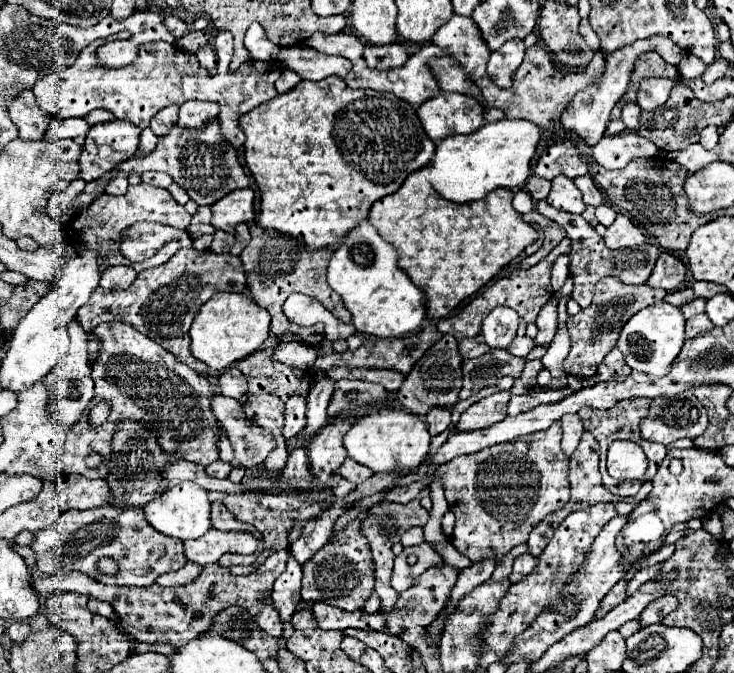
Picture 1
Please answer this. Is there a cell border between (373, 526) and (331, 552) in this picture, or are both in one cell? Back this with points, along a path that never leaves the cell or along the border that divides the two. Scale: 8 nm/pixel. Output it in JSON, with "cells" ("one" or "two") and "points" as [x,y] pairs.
{"cells":"two","points":[[368,510],[367,516],[363,518],[361,530],[369,541],[373,555],[375,566],[374,592]]}

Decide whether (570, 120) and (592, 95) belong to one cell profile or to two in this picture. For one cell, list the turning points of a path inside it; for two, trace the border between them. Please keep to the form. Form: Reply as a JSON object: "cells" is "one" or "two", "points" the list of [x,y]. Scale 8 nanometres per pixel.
{"cells":"one","points":[[596,107]]}

